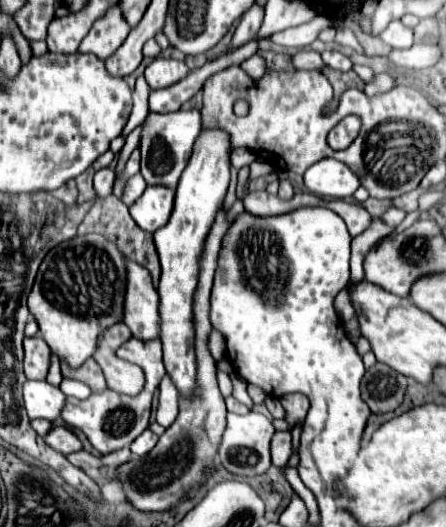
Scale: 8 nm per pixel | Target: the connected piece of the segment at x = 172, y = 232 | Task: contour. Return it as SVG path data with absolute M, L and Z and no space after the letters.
M202 128L194 142L192 158L184 168L170 220L154 232L156 250L162 264L160 276L160 340L164 346L166 372L172 376L180 396L188 396L196 388L196 354L194 354L194 324L192 324L192 294L198 284L198 258L206 234L214 222L230 182L230 134L220 128Z

